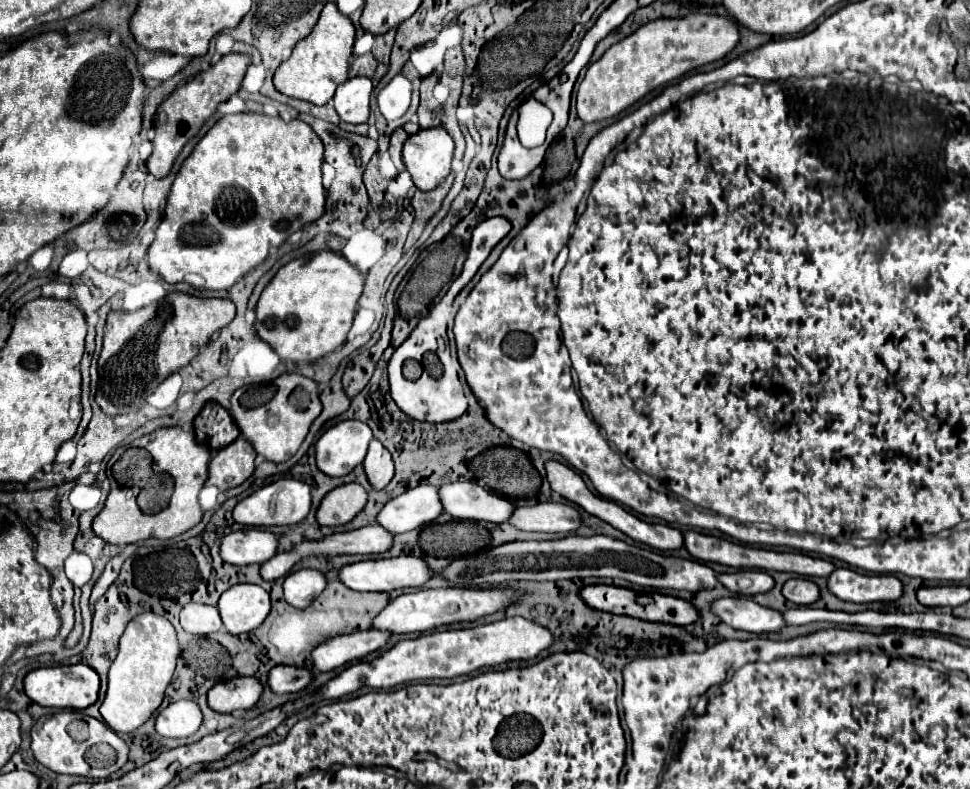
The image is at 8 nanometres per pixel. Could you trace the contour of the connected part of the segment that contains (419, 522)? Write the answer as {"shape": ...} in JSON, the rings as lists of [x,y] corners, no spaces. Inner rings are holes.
{"shape":[[[421,485],[387,501],[375,523],[391,535],[399,535],[421,529],[423,525],[435,521],[441,513],[443,507],[439,503],[437,487]]]}

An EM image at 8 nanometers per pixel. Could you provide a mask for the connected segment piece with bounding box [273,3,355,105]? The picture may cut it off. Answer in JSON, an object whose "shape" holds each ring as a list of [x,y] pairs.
{"shape":[[[327,3],[313,31],[299,45],[295,45],[291,57],[277,67],[273,75],[277,91],[315,105],[329,103],[335,95],[337,85],[349,79],[349,61],[353,55],[353,43],[355,43],[355,27],[351,19],[343,15],[335,3]]]}

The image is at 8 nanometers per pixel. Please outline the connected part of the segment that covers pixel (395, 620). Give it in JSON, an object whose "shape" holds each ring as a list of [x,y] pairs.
{"shape":[[[425,589],[415,593],[405,593],[397,599],[393,599],[375,619],[373,629],[389,631],[389,633],[423,633],[441,625],[461,623],[461,621],[475,621],[479,617],[491,615],[507,605],[511,605],[517,599],[517,595],[511,589]]]}

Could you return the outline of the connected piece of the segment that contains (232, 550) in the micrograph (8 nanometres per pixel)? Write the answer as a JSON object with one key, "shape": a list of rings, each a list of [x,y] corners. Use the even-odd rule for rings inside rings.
{"shape":[[[241,529],[223,537],[221,559],[229,565],[265,563],[277,553],[277,537],[261,529]]]}

